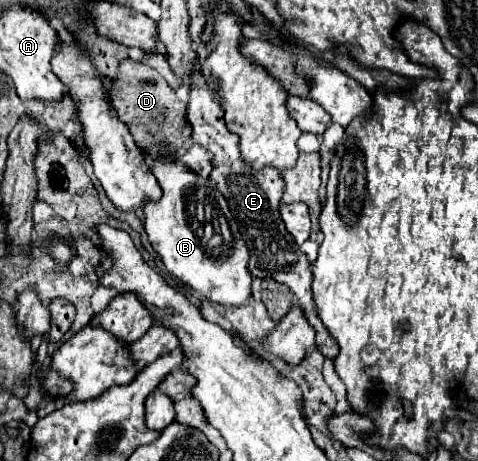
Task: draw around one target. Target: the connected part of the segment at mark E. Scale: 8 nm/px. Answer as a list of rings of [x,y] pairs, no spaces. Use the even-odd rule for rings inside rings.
[[[200,68],[196,74],[192,74],[192,86],[190,86],[190,102],[188,102],[188,122],[194,128],[194,142],[204,146],[208,152],[212,152],[212,174],[210,180],[216,182],[218,190],[224,194],[234,218],[240,224],[240,234],[244,236],[248,250],[250,250],[250,272],[258,278],[274,278],[276,282],[286,284],[294,296],[298,298],[298,304],[304,308],[308,322],[316,328],[316,344],[322,344],[322,354],[328,358],[334,358],[338,354],[336,342],[324,330],[324,324],[320,322],[314,300],[312,300],[312,266],[306,258],[306,254],[298,248],[294,238],[286,232],[284,222],[280,220],[278,206],[284,190],[284,180],[276,168],[264,168],[260,172],[252,170],[246,162],[240,158],[238,150],[238,138],[236,134],[228,132],[224,124],[224,108],[220,106],[222,98],[216,98],[212,90],[208,90],[208,82],[204,82],[204,74],[200,74]]]

